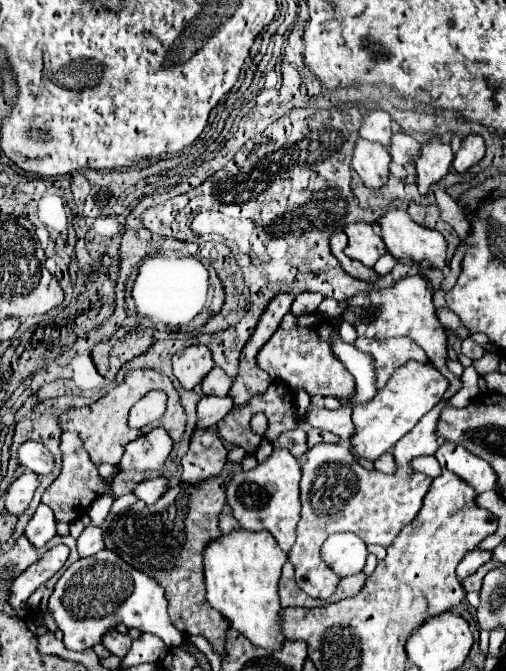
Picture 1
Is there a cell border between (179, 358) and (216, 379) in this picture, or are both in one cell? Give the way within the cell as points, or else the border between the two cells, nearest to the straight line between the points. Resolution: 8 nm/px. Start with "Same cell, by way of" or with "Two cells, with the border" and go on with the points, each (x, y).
Two cells, with the border (200, 385), (202, 378), (206, 376), (206, 374), (208, 374), (208, 372), (210, 372), (210, 370), (212, 370), (212, 368), (214, 368), (215, 365)

